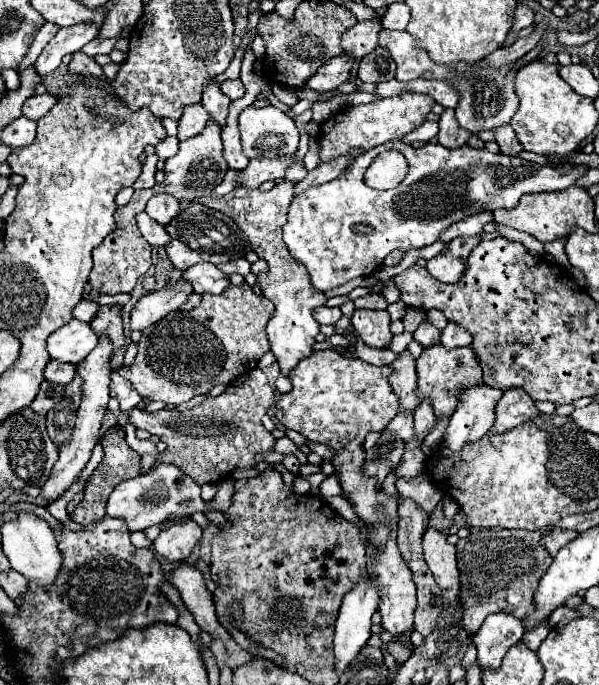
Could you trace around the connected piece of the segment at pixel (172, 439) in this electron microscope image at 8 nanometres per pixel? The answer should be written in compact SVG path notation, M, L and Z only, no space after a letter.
M256 367L256 369L252 369L244 387L228 385L228 389L222 395L206 397L200 405L194 405L192 409L186 409L186 411L162 409L162 411L156 411L156 413L146 413L146 411L134 407L134 409L128 411L128 415L130 415L128 419L136 429L146 429L152 435L158 435L168 445L166 453L162 453L162 457L160 457L162 461L178 465L180 469L184 469L184 473L192 475L192 479L198 485L220 483L220 479L224 479L226 473L230 477L236 467L254 467L258 461L262 461L260 453L274 447L274 437L262 425L262 415L266 415L272 401L274 401L274 391L268 385L266 375Z

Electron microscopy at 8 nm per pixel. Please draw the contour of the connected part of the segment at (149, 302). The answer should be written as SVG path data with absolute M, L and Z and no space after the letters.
M180 279L174 287L164 287L160 291L144 295L142 299L138 299L130 313L130 329L144 331L152 323L158 323L164 315L176 311L190 293L192 293L190 283Z

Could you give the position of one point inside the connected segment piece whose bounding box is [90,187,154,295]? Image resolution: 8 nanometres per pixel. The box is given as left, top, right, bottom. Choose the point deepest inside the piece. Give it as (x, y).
(124, 255)

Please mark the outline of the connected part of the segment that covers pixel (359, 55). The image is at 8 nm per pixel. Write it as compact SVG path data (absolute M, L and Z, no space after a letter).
M378 21L356 23L342 35L340 45L344 47L344 51L354 55L355 60L358 61L376 49L380 29L382 29L382 25Z

